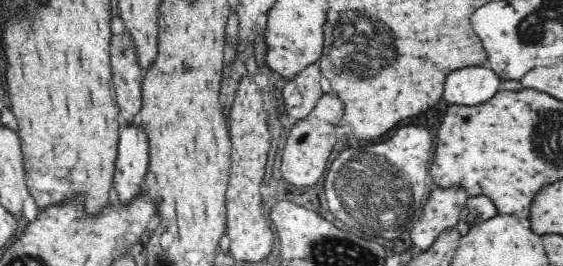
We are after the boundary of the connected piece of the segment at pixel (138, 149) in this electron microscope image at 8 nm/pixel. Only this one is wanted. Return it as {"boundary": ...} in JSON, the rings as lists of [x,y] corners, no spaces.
{"boundary":[[[134,120],[120,125],[113,188],[121,203],[140,190],[148,169],[148,136],[145,127]]]}

